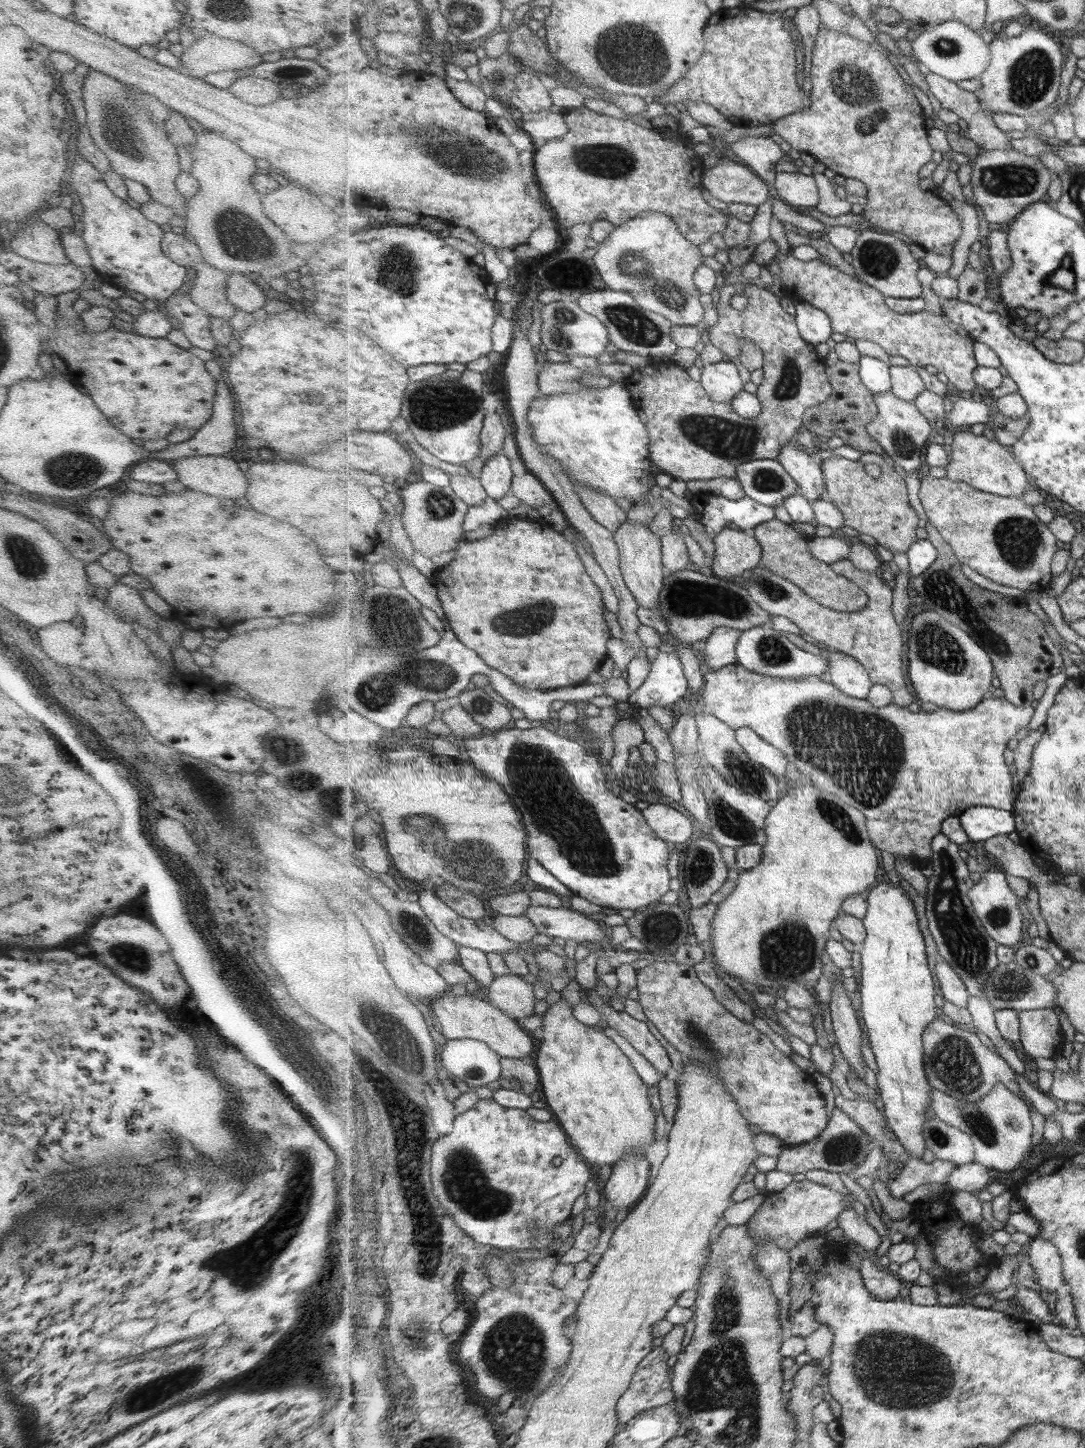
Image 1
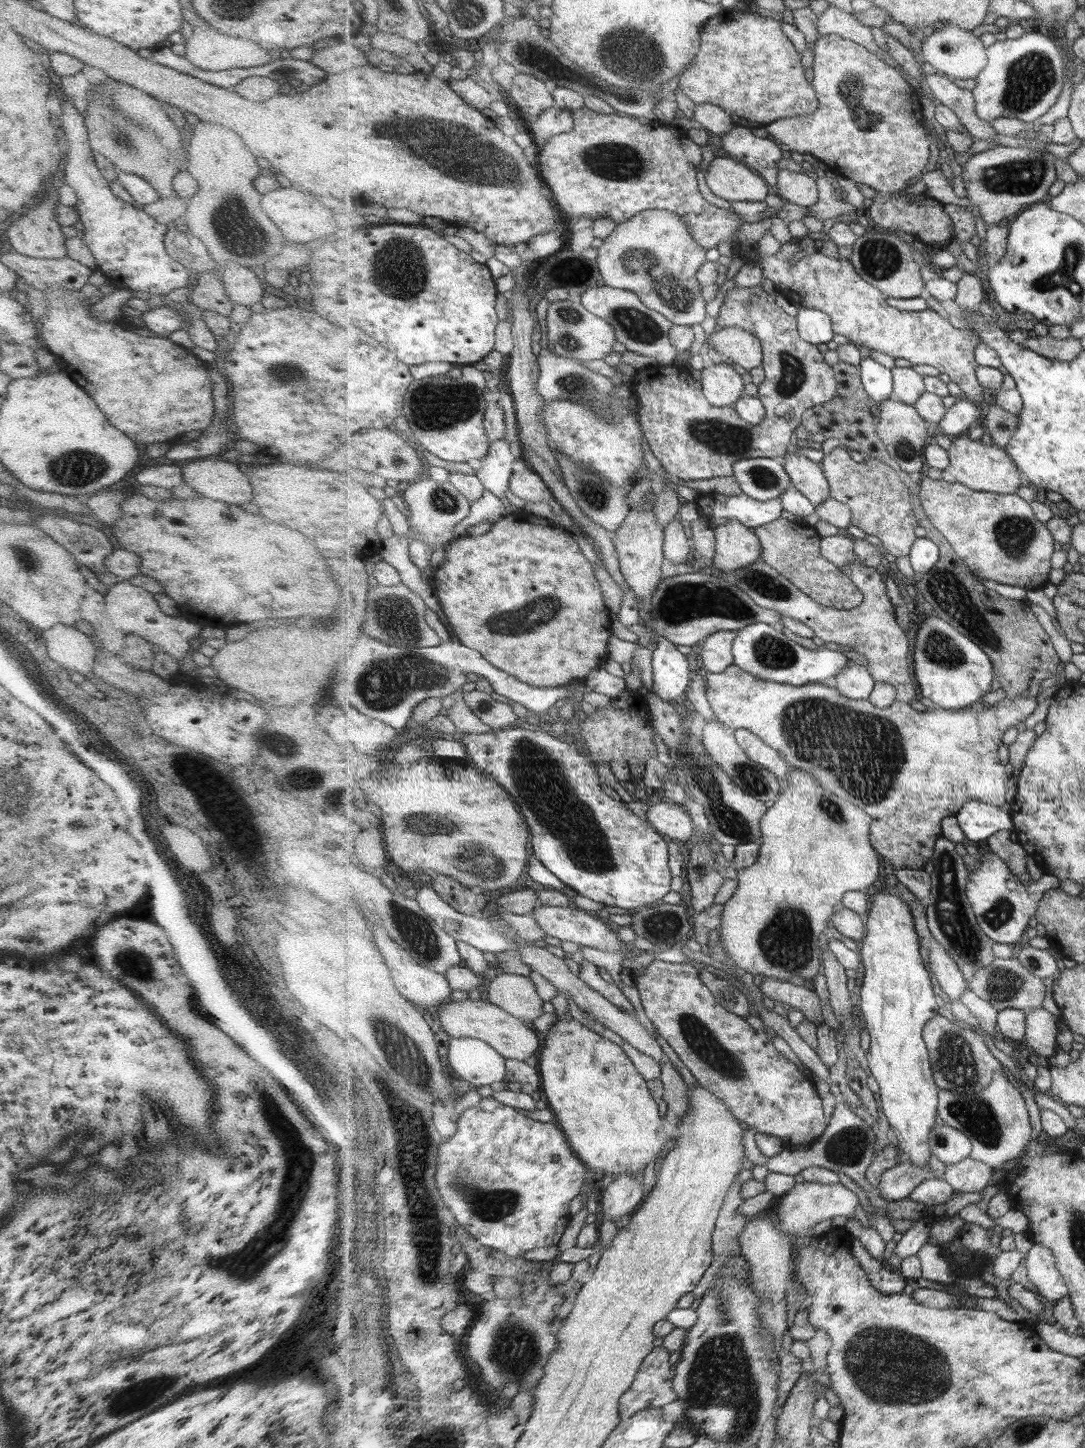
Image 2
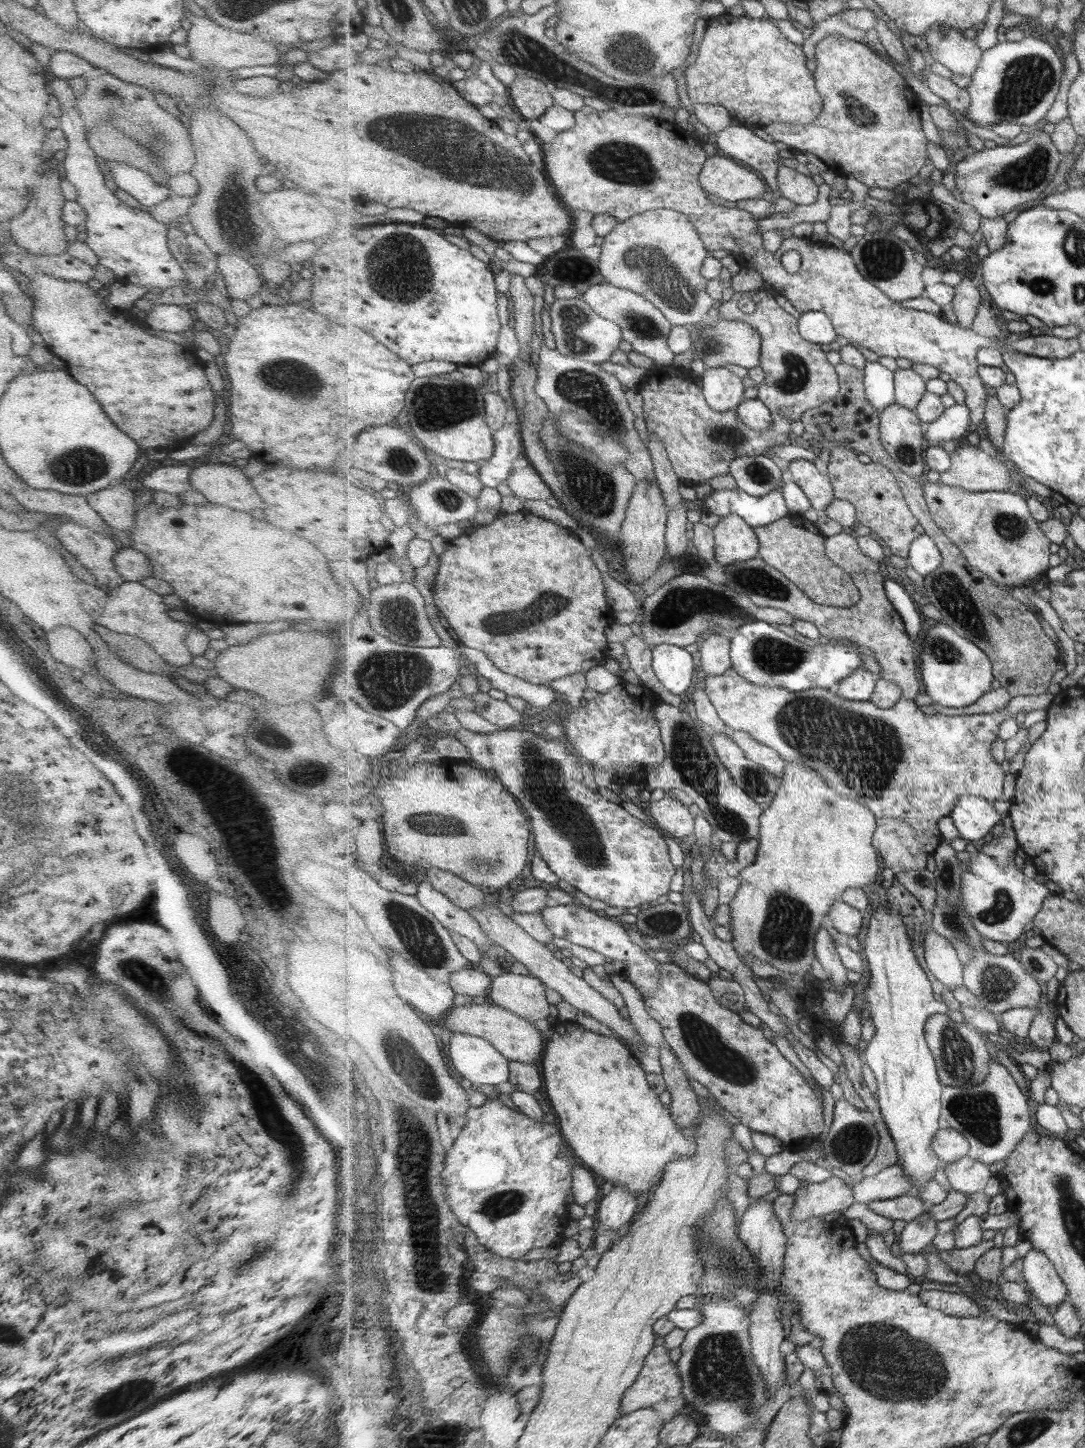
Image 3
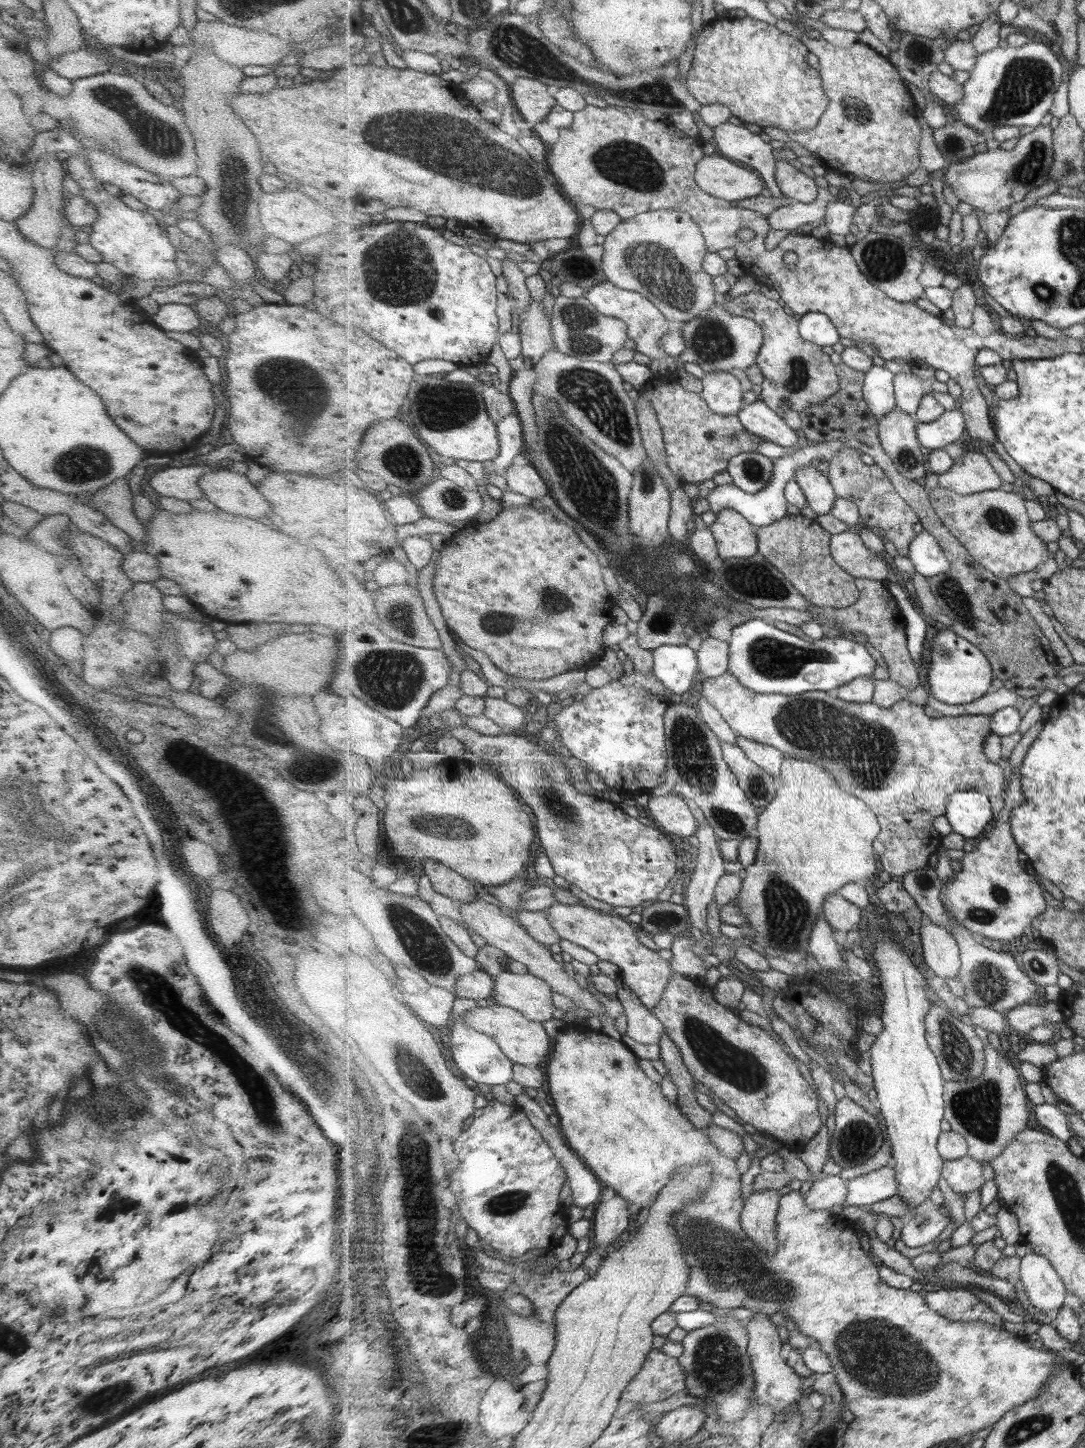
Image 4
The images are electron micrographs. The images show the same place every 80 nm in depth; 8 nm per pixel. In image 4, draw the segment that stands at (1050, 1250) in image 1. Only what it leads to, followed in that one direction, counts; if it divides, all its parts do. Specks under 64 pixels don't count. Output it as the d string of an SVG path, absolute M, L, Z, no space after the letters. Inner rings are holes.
M1035 1251L1022 1257L1021 1278L1036 1310L1055 1315L1067 1300L1067 1287L1053 1263Z

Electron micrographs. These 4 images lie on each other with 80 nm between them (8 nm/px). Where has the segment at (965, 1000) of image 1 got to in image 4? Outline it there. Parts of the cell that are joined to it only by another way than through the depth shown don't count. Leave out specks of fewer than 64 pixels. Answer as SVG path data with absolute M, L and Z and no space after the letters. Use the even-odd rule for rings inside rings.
M933 924L921 928L923 954L931 971L943 980L959 978L962 959L960 946L949 930Z

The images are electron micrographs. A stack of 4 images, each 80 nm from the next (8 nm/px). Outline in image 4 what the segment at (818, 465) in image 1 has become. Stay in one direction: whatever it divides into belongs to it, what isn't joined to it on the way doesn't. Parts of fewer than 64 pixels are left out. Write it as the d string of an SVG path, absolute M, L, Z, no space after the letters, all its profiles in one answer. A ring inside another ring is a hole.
M815 464L797 470L794 479L801 486L808 500L808 506L819 516L831 514L838 499L830 478L821 474Z

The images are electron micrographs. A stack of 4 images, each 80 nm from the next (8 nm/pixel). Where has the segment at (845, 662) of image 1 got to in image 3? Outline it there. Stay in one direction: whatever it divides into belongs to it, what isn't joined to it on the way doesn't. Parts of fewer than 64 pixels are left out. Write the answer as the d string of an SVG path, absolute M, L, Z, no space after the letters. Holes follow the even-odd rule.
M861 667L851 676L845 677L841 682L838 682L834 692L837 696L852 701L870 701L871 697L874 696L877 681L878 678L873 672Z

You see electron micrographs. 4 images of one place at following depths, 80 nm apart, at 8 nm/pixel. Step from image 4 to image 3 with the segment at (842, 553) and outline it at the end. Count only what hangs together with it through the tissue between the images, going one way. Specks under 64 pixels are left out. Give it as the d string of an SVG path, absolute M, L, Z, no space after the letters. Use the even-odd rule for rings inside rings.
M838 533L827 537L825 543L827 556L845 572L854 576L857 573L878 573L879 564L862 553L858 537Z

